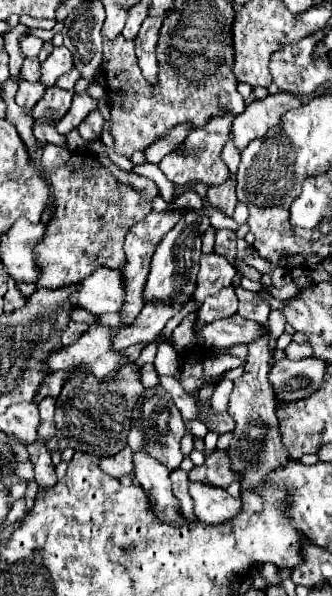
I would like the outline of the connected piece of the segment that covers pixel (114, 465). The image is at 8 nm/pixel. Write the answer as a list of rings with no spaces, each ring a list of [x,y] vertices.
[[[124,447],[122,451],[118,451],[112,457],[102,457],[100,459],[100,469],[112,477],[122,477],[122,475],[130,475],[134,477],[132,471],[132,449]]]

